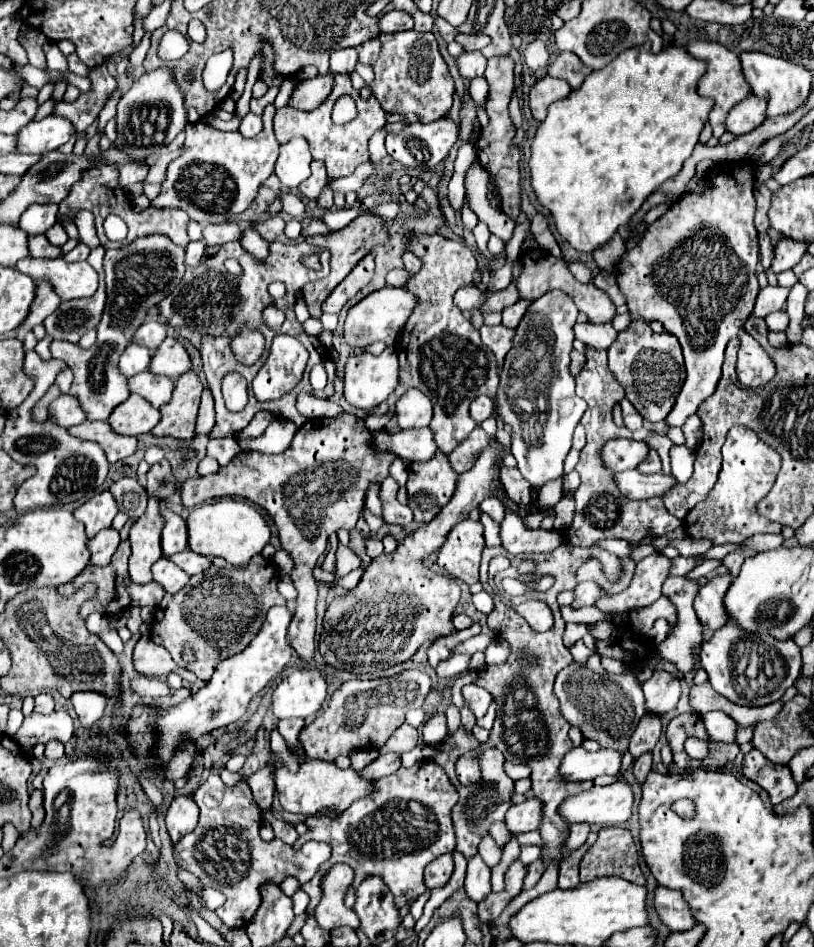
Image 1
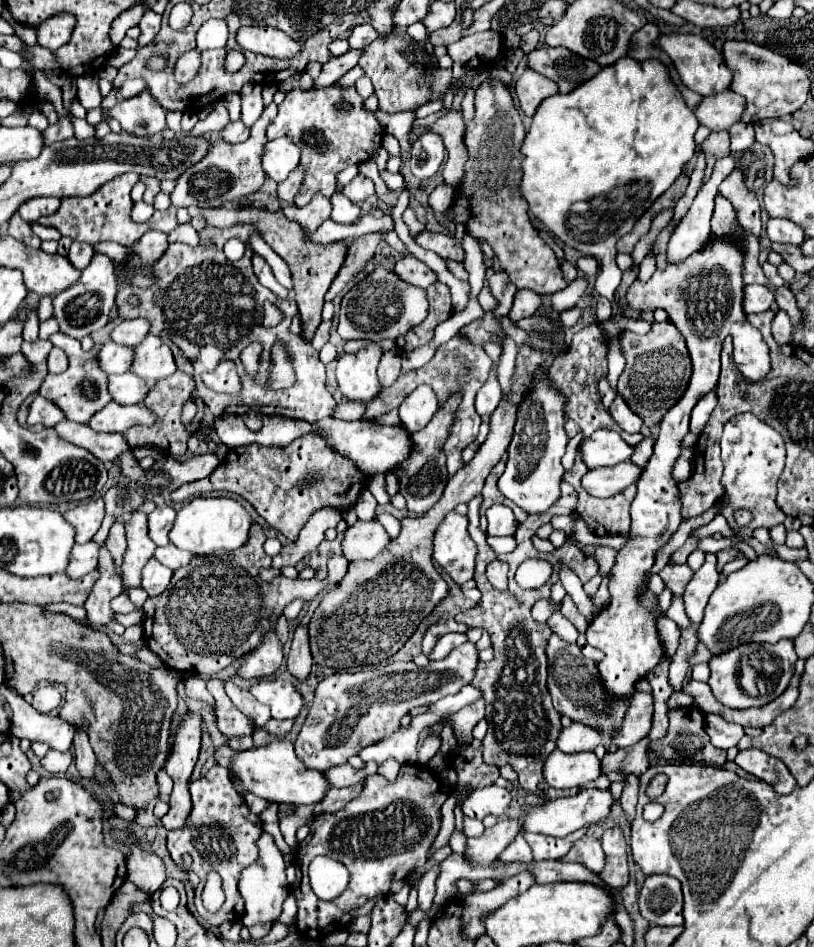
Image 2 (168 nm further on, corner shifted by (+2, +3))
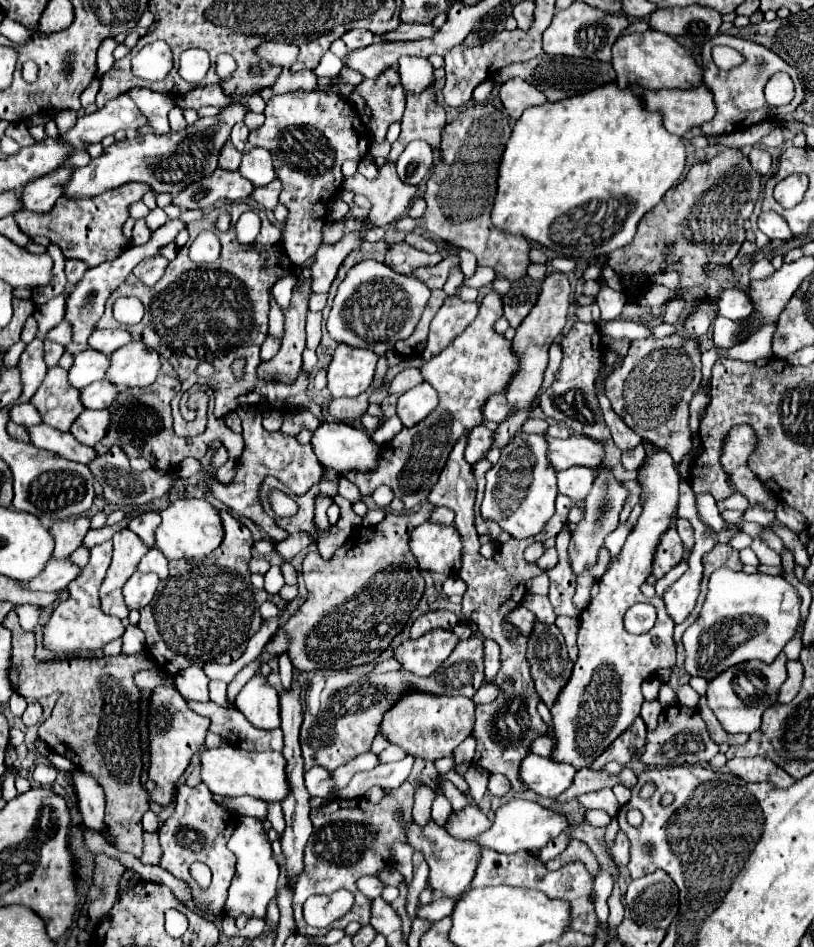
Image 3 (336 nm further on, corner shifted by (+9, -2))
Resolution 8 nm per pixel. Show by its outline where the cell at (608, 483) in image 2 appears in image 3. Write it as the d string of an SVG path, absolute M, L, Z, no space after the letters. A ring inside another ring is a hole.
M570 467L566 471L558 471L556 479L558 479L558 493L578 503L588 495L594 483L594 471L588 467Z

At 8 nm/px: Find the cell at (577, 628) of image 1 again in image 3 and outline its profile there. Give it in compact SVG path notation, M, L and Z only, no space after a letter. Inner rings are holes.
M564 523L560 533L556 535L556 549L558 549L558 563L552 569L546 569L544 573L550 579L550 603L554 607L556 615L570 615L576 617L578 609L572 603L572 595L574 595L574 573L570 571L570 563L568 563L568 541L570 541L570 525Z

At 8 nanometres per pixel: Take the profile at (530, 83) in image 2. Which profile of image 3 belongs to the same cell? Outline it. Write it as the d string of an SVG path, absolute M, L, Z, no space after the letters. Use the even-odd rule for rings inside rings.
M518 77L506 81L500 87L500 99L502 99L506 113L512 119L518 119L524 113L524 109L528 109L528 107L546 103L546 95L542 95L542 91L538 91L532 83L526 83Z

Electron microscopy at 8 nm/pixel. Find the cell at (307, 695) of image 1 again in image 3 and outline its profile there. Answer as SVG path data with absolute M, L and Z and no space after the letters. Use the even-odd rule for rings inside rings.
M252 677L234 701L236 709L258 729L280 727L280 703L276 689L262 677Z

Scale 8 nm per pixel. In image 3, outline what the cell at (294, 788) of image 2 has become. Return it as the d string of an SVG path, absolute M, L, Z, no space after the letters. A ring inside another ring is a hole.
M232 745L204 749L200 753L200 777L212 793L224 797L250 795L262 801L282 801L288 795L288 783L284 775L284 757L278 751L246 751Z

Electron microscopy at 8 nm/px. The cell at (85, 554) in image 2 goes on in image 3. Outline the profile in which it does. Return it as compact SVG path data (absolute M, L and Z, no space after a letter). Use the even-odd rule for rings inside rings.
M50 559L50 563L46 563L42 575L36 575L34 579L22 583L28 591L60 591L66 589L70 581L74 581L80 573L80 567L72 565L70 559Z

